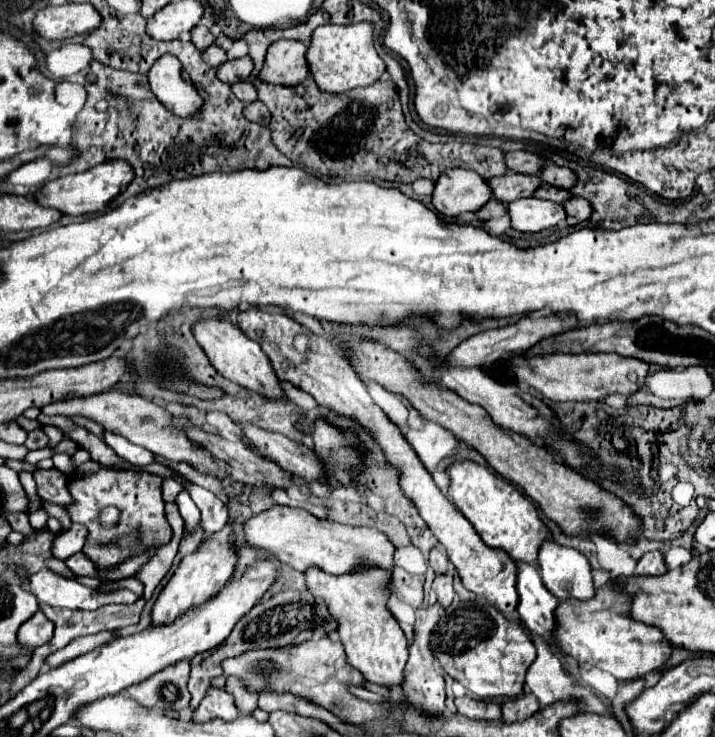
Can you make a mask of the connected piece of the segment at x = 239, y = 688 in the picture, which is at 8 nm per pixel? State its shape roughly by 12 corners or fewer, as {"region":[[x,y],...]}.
{"region":[[226,677],[240,713],[252,715],[258,693],[250,693],[236,677]]}

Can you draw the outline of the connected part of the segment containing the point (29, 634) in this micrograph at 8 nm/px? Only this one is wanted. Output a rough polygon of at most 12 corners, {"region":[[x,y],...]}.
{"region":[[42,611],[18,629],[18,643],[36,649],[54,635]]}

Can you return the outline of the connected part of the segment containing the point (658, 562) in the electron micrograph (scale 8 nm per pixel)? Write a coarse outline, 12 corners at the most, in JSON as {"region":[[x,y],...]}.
{"region":[[660,551],[646,553],[636,575],[664,575],[666,563]]}

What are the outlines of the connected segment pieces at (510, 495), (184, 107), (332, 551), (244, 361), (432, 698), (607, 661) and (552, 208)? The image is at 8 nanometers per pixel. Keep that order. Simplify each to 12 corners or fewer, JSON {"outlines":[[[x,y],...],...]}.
{"outlines":[[[474,461],[446,495],[482,541],[538,567],[554,541],[536,505]],[[172,55],[148,73],[150,89],[178,117],[204,99]],[[272,507],[246,539],[304,573],[394,569],[394,545],[372,527]],[[198,319],[198,345],[222,377],[282,399],[270,361],[228,319]],[[438,603],[416,611],[402,699],[424,713],[444,711],[444,677],[430,633]],[[612,577],[556,609],[560,649],[618,681],[660,669],[672,645],[630,617]],[[536,197],[508,203],[510,227],[550,229],[566,219],[560,203]]]}

